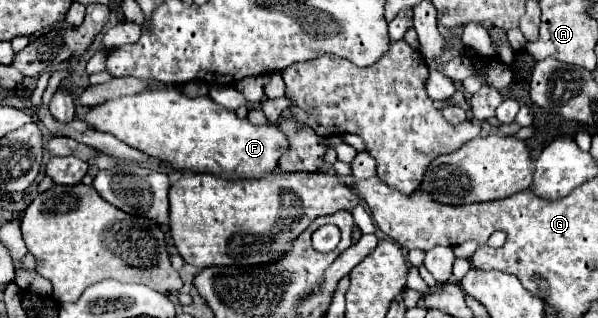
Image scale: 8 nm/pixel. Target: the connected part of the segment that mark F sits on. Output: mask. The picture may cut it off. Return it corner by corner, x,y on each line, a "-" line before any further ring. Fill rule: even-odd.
156,88
144,90
134,96
122,96
102,106
90,108
86,114
86,122
106,134
116,136
120,142
146,152
148,156
166,162
172,170
178,172
194,172
194,174
224,174
226,180
258,180
268,176
276,166
282,154
288,150
290,142
286,134
278,128
278,124
262,124
254,126
244,118
238,118
236,112
220,108
220,104
212,102
210,98
188,98
182,94
180,88

